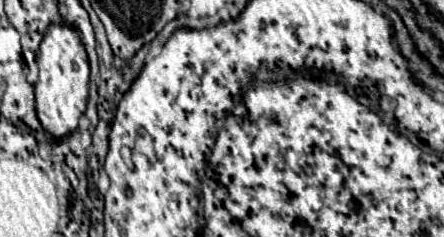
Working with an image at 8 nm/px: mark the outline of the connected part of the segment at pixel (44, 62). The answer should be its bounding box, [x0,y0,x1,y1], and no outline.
[34,25,88,141]

